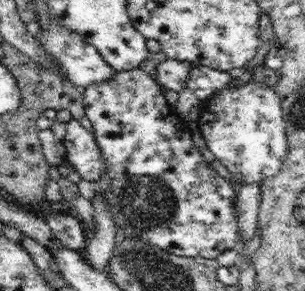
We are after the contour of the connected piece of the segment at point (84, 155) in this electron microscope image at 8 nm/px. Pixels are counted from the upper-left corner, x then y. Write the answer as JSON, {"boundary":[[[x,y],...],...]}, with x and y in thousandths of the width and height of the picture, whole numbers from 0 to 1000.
{"boundary":[[[236,409],[216,419],[220,464],[203,481],[216,512],[216,564],[243,574],[266,615],[325,622],[341,591],[341,550],[298,454]]]}

